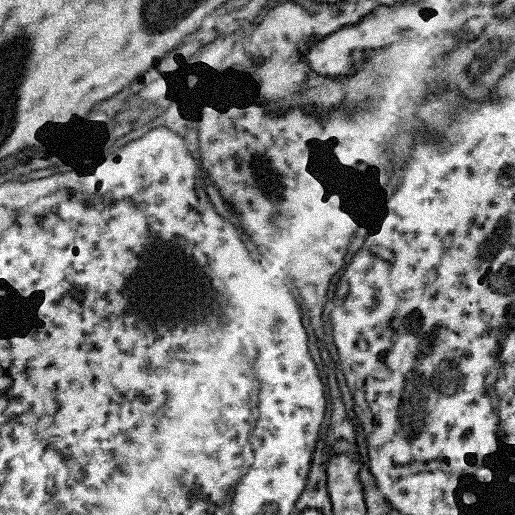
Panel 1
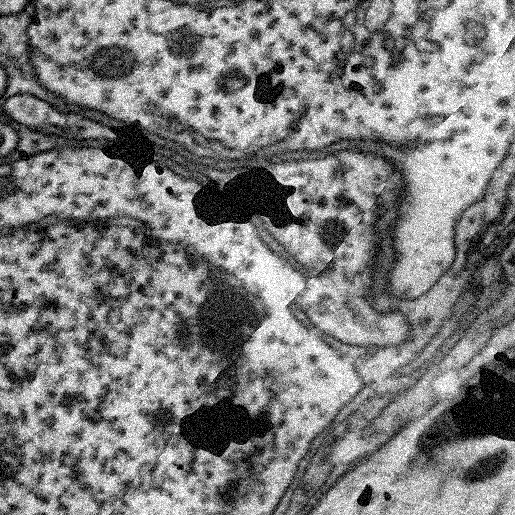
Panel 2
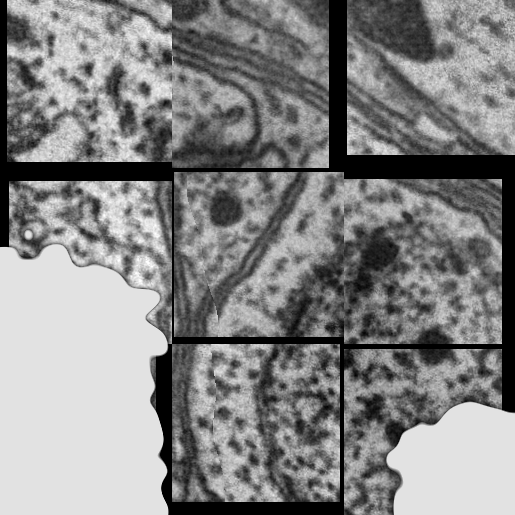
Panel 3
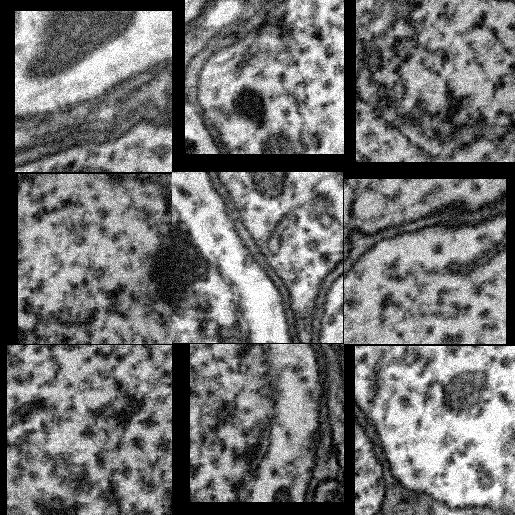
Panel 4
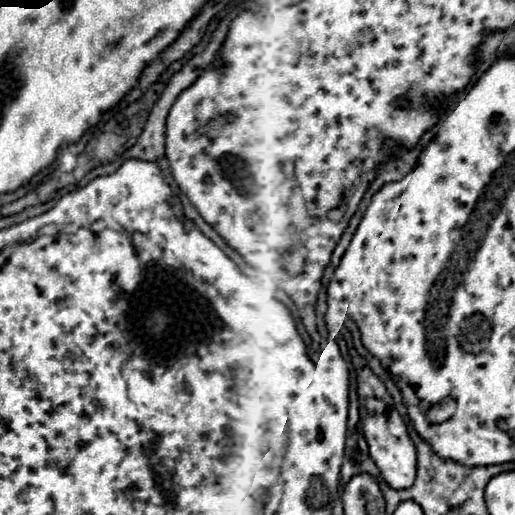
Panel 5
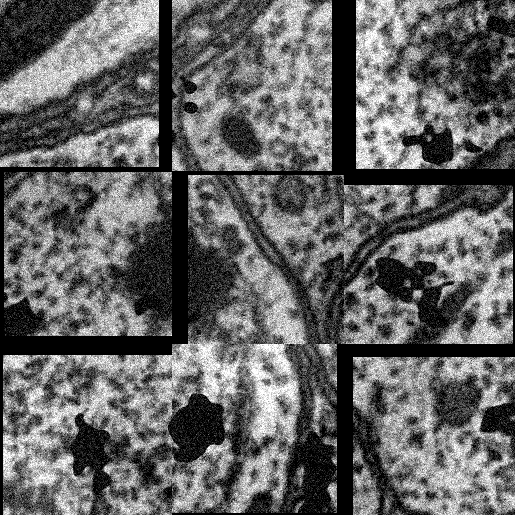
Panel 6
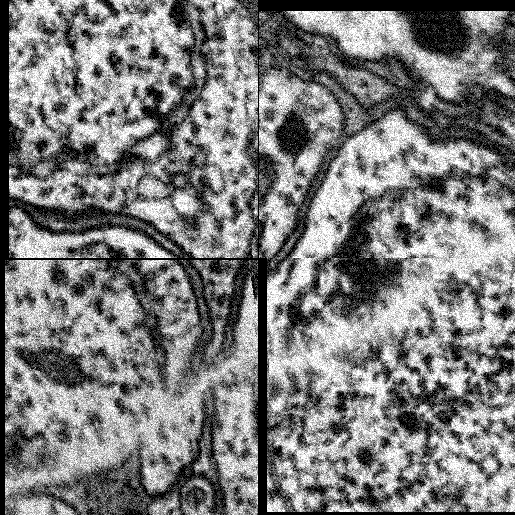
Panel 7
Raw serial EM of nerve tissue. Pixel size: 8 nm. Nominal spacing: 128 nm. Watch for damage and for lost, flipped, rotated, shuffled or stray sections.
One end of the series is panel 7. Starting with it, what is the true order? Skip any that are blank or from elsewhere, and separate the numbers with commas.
7, 4, 6, 5, 1, 2, 3

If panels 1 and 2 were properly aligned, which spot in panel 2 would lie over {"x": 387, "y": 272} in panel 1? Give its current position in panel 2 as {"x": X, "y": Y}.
{"x": 271, "y": 118}

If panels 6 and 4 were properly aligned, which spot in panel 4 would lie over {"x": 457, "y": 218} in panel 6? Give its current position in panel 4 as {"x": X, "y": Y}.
{"x": 451, "y": 212}

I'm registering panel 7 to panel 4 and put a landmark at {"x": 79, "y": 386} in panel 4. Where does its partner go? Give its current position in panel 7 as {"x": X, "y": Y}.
{"x": 446, "y": 398}

